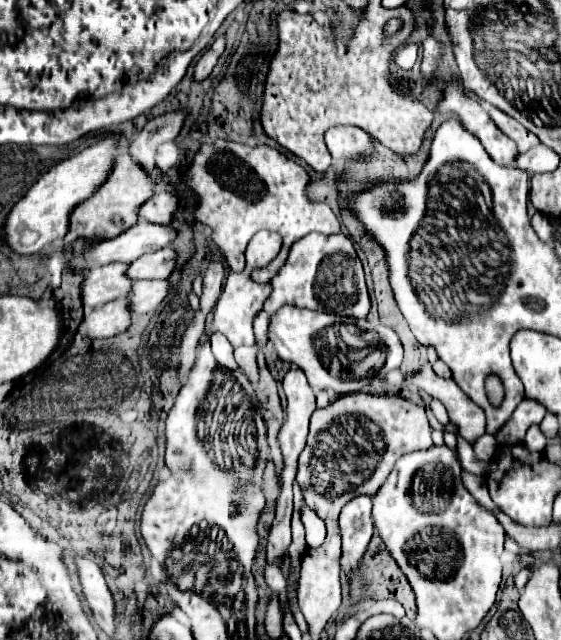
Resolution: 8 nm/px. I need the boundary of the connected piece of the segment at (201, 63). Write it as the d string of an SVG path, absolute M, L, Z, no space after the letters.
M218 36L218 38L206 48L206 52L200 56L200 60L198 60L196 66L194 66L194 80L196 80L196 82L200 82L200 80L204 80L204 78L210 76L210 72L212 72L212 68L216 66L222 50L224 50L224 38Z

